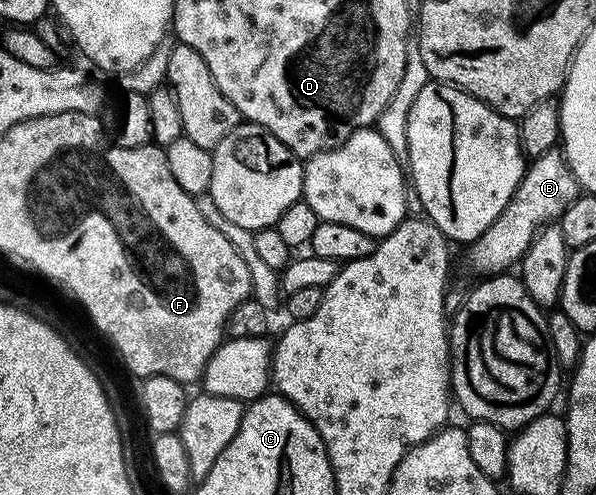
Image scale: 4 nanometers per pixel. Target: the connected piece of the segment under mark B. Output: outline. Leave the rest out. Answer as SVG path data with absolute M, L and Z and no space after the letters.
M559 147L537 155L527 167L504 212L478 237L477 242L469 247L471 268L478 276L493 276L503 273L503 270L509 269L513 263L519 263L539 230L557 221L579 196L579 184Z

